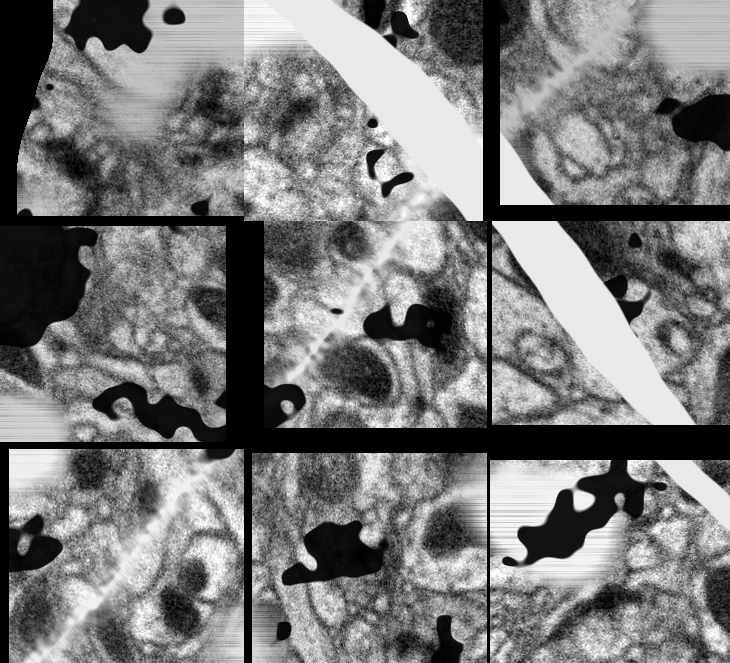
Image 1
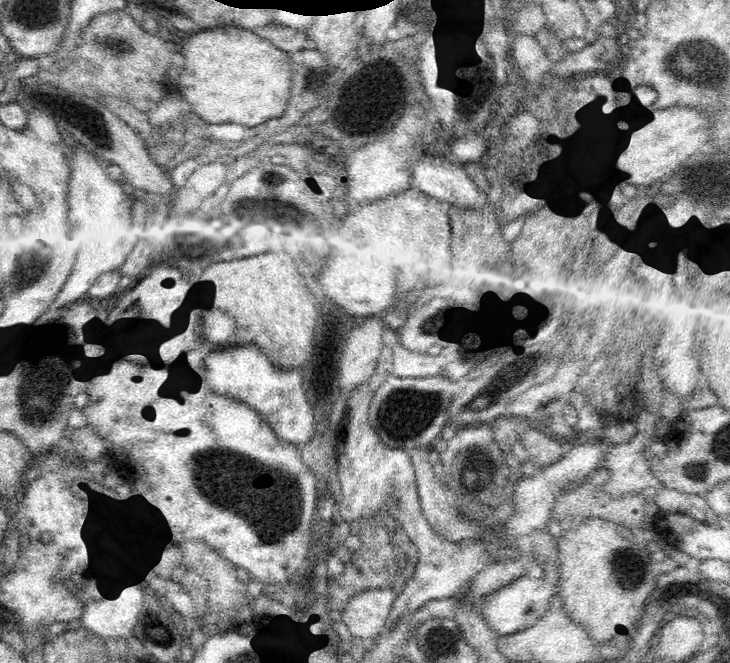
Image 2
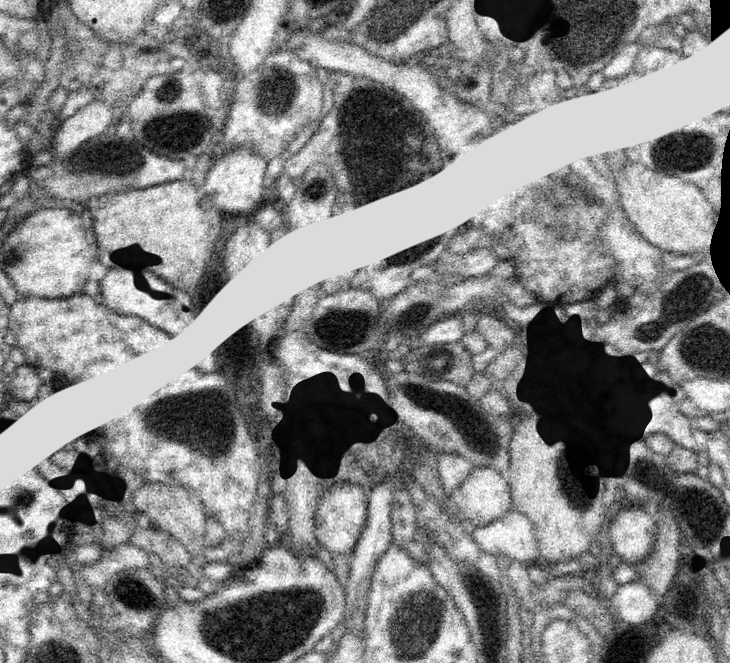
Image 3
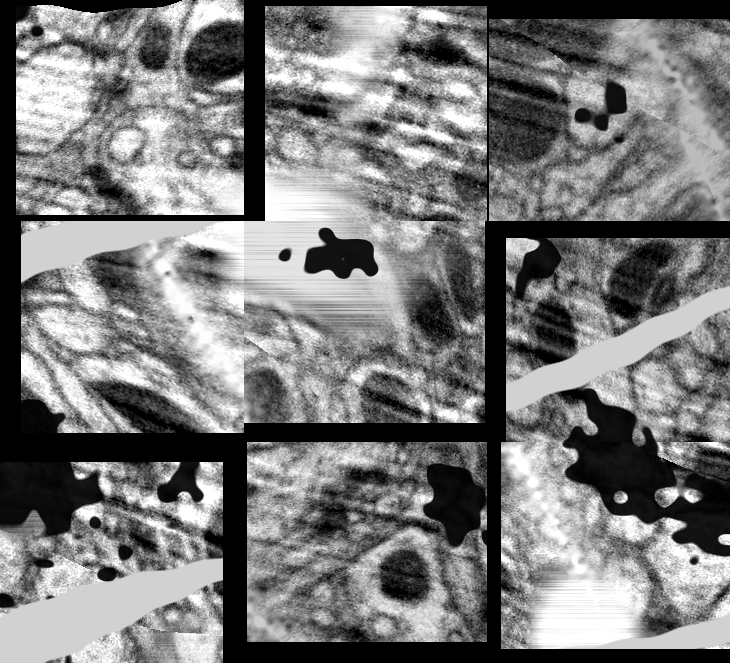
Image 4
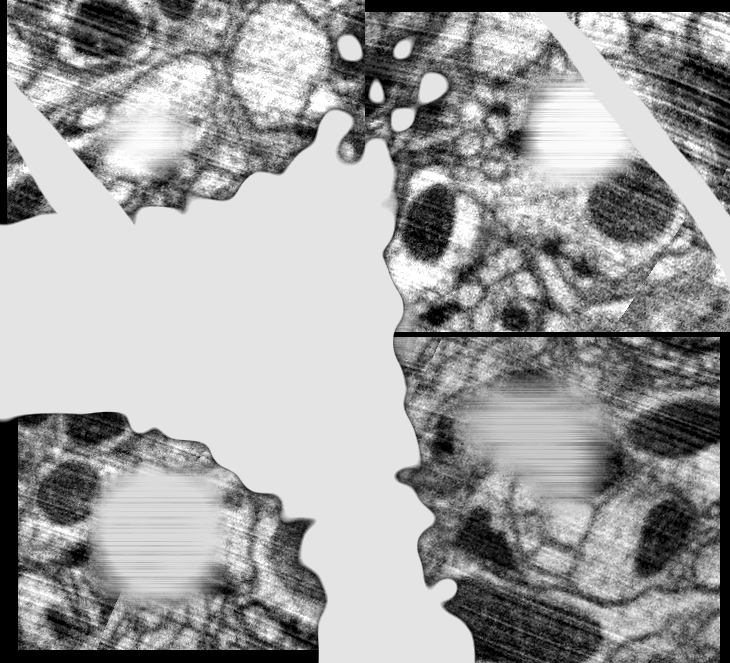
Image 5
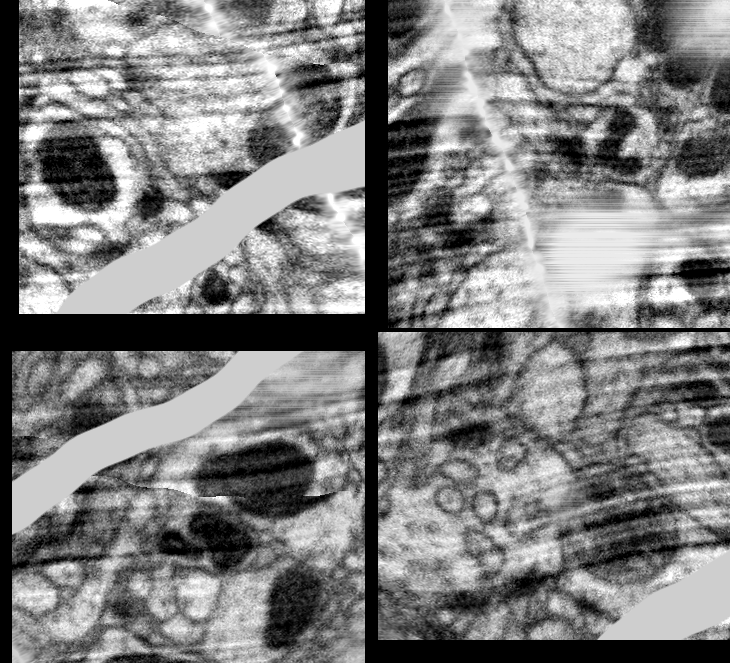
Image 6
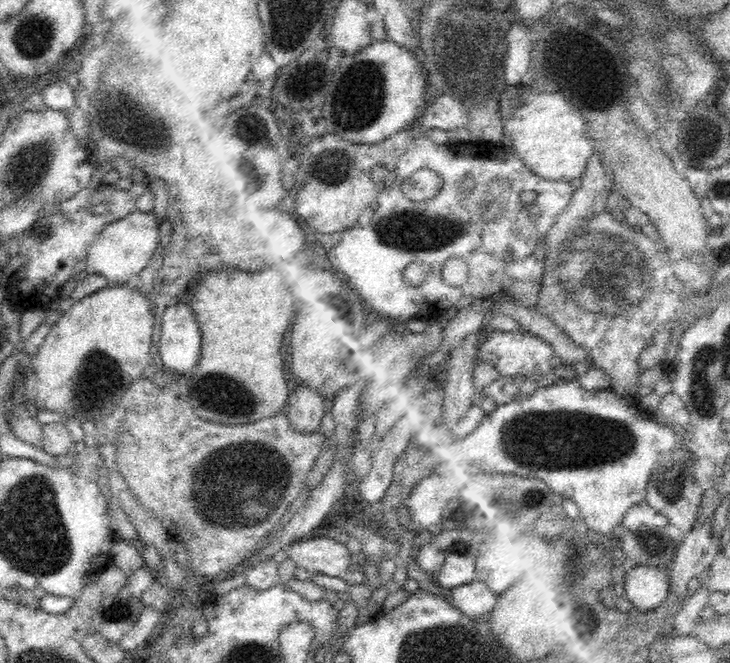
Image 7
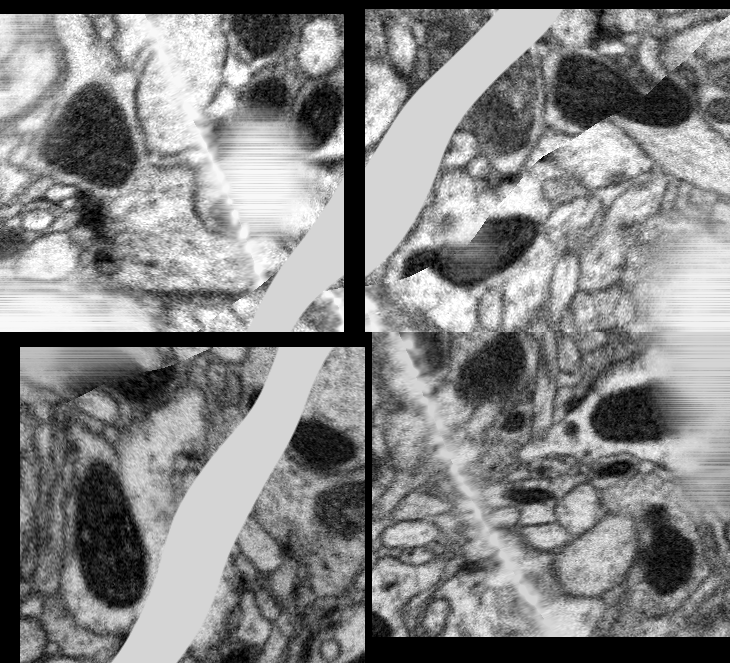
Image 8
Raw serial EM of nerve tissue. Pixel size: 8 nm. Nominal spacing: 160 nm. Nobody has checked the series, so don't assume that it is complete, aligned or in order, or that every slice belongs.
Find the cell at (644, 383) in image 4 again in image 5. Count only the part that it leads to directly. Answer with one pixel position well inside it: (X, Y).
(567, 521)

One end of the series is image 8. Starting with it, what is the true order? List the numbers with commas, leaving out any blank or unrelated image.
8, 7, 6, 5, 4, 3, 2, 1

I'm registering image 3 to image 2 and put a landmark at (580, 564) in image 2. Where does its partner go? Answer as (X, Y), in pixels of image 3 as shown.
(532, 448)

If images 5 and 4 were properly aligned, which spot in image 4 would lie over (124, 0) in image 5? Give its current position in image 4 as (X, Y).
(203, 37)

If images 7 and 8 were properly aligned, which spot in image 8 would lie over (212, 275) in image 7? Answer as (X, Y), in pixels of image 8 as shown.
(171, 287)

